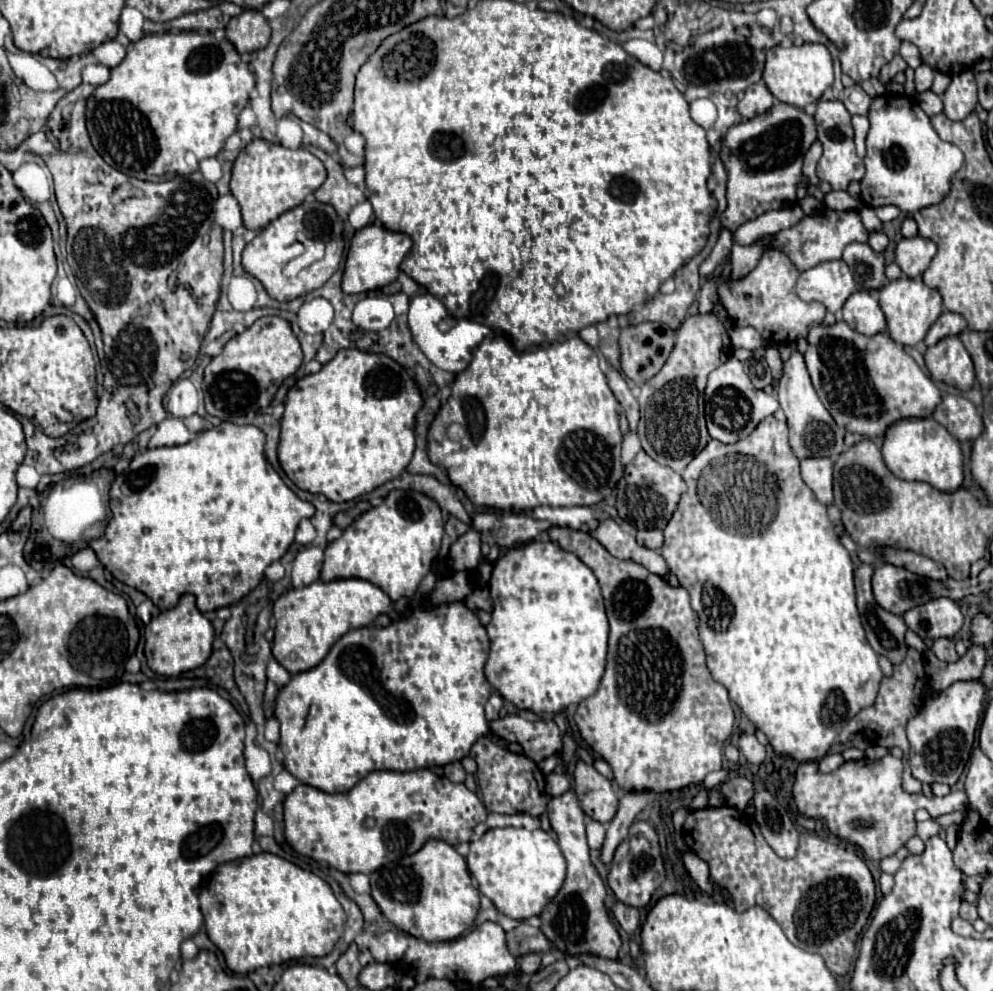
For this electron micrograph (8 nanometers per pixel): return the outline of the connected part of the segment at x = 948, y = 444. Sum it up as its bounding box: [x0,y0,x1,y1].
[883,418,963,492]

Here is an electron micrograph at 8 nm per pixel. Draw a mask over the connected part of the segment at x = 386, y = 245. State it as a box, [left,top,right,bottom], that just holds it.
[343,224,413,294]

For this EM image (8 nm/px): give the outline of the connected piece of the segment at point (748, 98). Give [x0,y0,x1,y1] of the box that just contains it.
[737,82,777,118]

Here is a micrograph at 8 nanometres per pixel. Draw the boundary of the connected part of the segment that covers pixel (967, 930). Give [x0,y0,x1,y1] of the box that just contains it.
[953,918,975,938]

